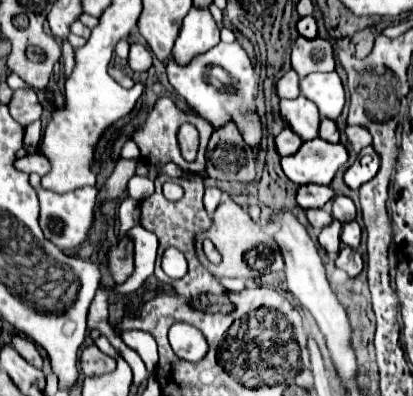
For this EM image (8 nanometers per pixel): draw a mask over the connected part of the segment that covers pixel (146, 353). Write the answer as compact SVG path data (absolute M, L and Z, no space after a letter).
M128 330L122 334L122 340L128 348L138 352L138 356L144 360L148 372L154 374L156 364L158 364L158 346L156 346L156 340L152 338L152 334L148 334L144 330Z

